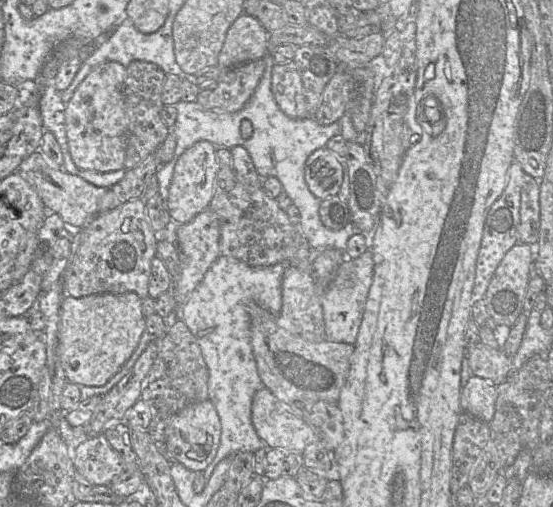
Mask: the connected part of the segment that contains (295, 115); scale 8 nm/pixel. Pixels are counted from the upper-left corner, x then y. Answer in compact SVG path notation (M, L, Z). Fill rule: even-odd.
M294 60L273 66L271 89L277 105L287 116L293 119L312 117Z

